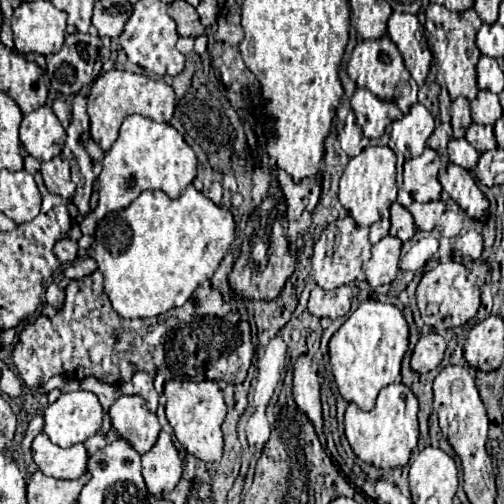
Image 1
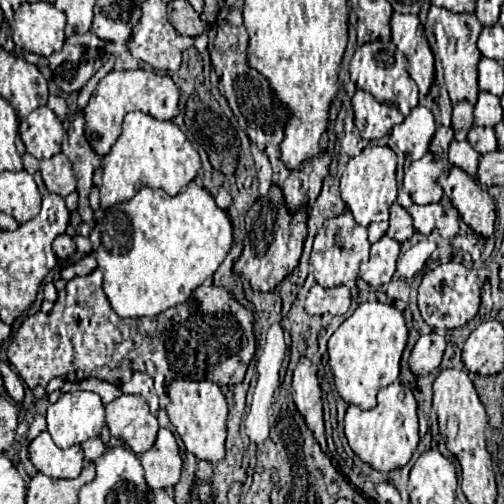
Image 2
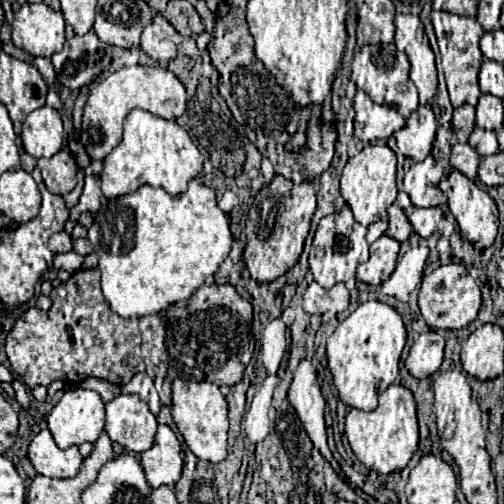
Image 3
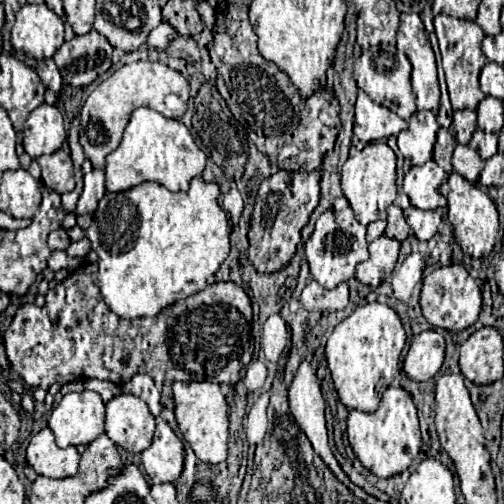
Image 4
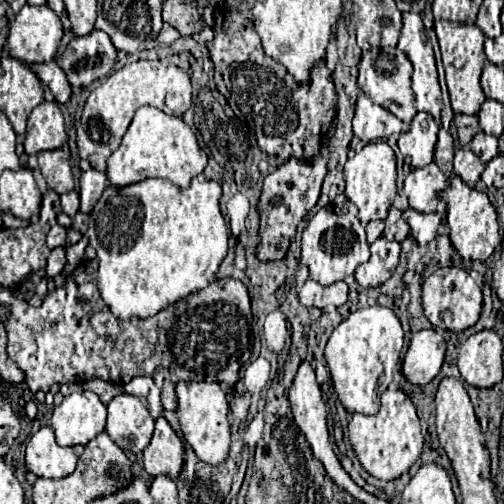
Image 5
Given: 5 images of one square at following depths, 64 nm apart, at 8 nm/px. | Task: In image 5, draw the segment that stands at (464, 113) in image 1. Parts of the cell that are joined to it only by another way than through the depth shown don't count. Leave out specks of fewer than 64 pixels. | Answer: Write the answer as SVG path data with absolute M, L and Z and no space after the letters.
M456 114L454 124L458 128L458 140L462 146L466 146L474 134L478 132L478 116L468 116L468 114Z

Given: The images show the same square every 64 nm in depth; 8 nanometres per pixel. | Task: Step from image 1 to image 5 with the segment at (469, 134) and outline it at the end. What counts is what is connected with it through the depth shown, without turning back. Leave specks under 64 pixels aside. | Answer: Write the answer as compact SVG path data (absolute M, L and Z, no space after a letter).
M480 130L480 132L472 138L470 148L472 148L472 152L474 152L482 162L488 162L488 160L492 160L492 158L498 154L498 138L496 138L496 136L488 136L488 134L484 134L484 132Z

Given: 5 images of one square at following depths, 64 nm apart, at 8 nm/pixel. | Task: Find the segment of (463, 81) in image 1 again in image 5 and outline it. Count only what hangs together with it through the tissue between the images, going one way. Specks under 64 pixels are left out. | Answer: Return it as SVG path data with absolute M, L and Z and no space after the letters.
M438 20L436 22L436 34L442 50L442 64L446 70L446 84L450 92L450 102L454 114L476 114L480 110L480 104L486 100L482 88L480 88L480 74L486 64L484 54L484 40L486 36L476 24L462 24L452 20Z

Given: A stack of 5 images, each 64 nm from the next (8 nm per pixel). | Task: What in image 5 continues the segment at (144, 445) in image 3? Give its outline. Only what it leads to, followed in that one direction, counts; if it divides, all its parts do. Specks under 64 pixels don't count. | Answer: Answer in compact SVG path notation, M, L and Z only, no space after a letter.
M120 394L108 404L106 432L124 452L140 454L150 444L154 418L140 398L132 394Z

